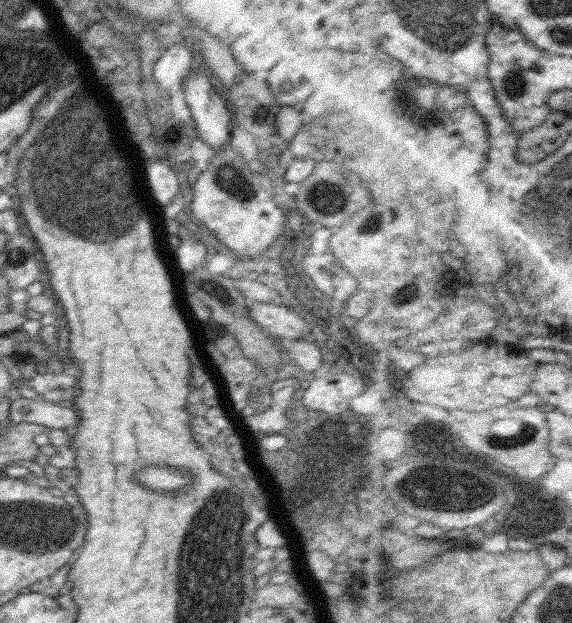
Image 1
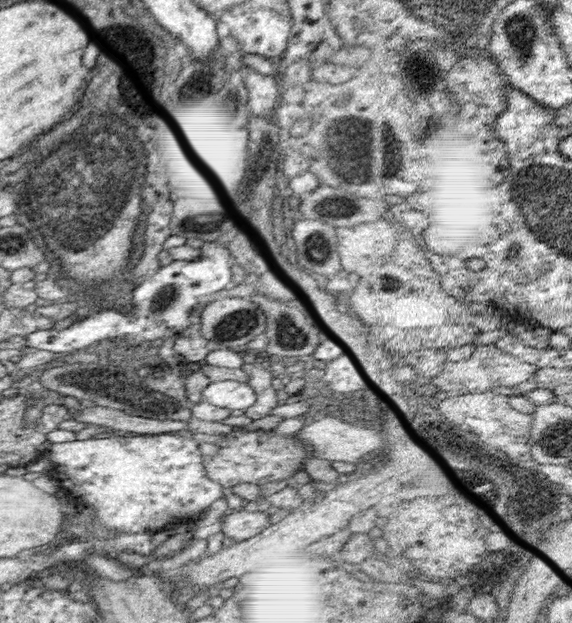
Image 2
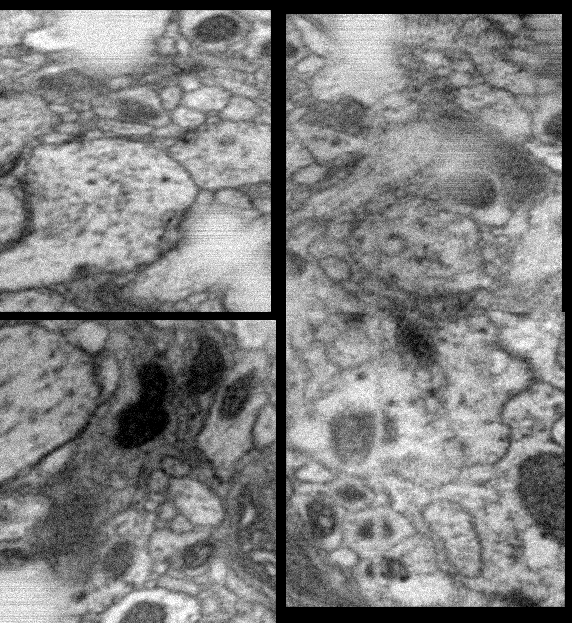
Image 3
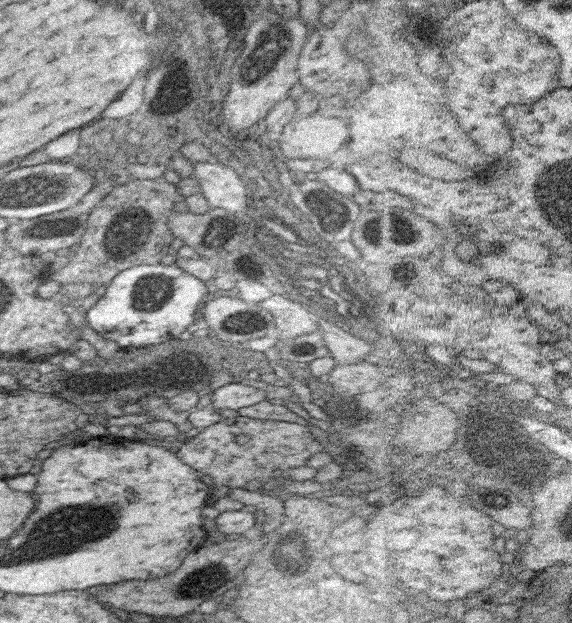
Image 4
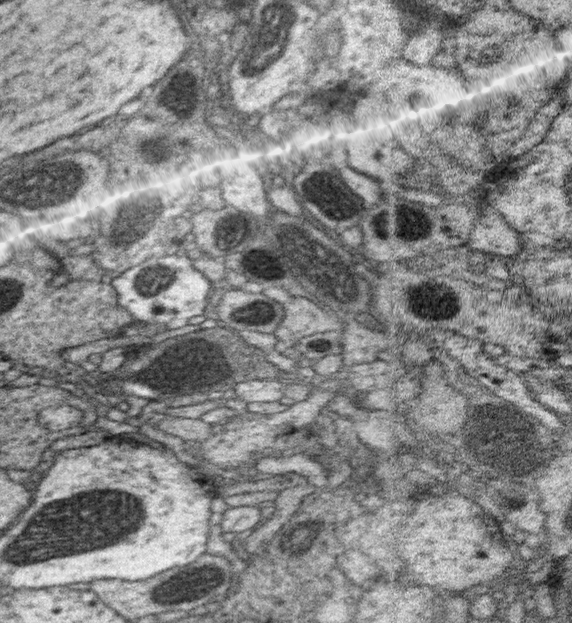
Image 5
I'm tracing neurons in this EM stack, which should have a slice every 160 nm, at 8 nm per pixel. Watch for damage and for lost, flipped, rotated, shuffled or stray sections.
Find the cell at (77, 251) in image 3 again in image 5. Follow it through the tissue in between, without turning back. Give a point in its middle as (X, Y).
(125, 511)

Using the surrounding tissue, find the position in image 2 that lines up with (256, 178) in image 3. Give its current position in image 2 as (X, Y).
(279, 473)

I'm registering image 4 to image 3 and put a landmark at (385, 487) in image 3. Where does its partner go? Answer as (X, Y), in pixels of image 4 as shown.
(392, 192)

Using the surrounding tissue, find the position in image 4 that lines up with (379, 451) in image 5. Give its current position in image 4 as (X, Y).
(373, 453)

